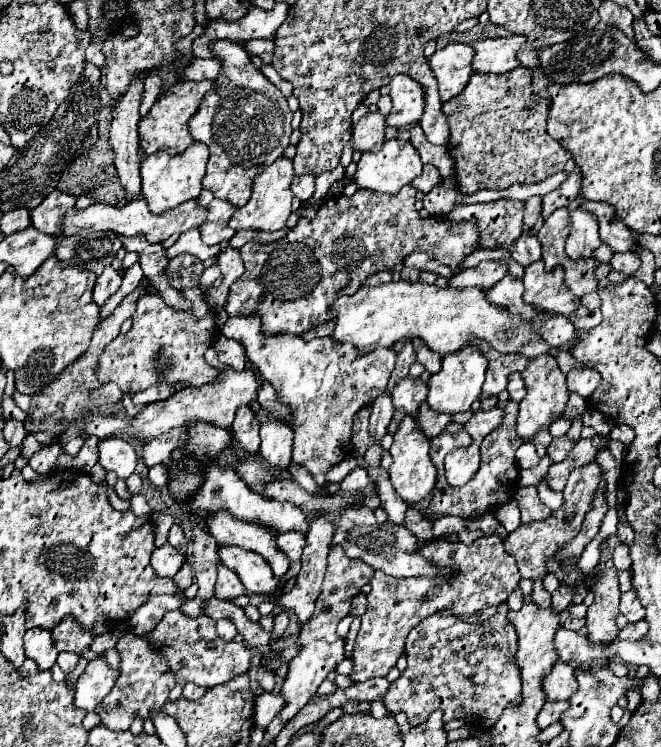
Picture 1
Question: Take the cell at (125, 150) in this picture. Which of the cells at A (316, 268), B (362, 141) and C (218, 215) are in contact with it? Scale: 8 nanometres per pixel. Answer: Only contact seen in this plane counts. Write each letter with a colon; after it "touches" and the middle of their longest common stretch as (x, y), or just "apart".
A: apart
B: apart
C: apart

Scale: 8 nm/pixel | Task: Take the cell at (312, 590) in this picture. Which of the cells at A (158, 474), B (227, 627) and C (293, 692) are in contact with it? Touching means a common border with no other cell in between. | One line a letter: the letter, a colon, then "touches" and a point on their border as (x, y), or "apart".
A: apart
B: apart
C: touches (320, 588)

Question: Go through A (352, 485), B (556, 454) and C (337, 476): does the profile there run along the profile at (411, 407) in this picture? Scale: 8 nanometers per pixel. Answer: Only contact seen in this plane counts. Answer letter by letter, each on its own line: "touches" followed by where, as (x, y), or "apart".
A: apart
B: apart
C: apart

